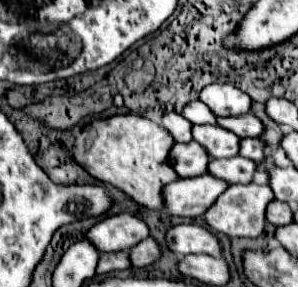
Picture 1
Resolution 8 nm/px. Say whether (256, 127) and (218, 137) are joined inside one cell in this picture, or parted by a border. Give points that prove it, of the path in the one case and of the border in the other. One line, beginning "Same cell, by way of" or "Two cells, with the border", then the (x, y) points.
Two cells, with the border (216, 124), (219, 124), (222, 128), (230, 130), (230, 132), (233, 132), (234, 134), (236, 134), (236, 136), (239, 136), (241, 139)

